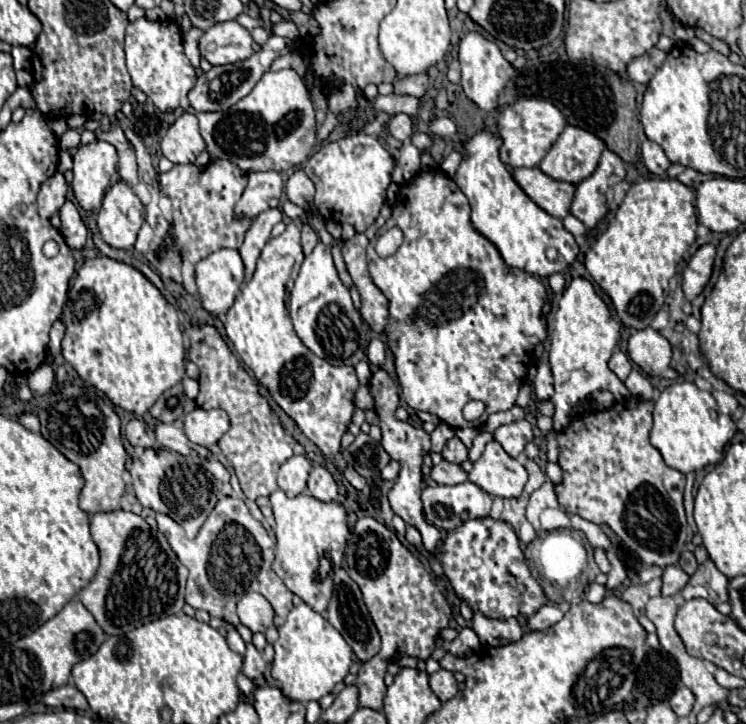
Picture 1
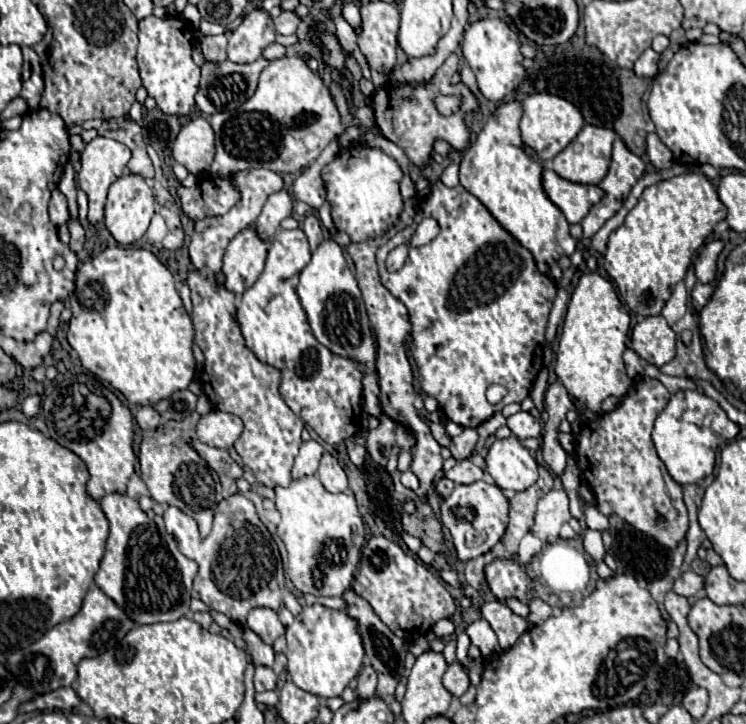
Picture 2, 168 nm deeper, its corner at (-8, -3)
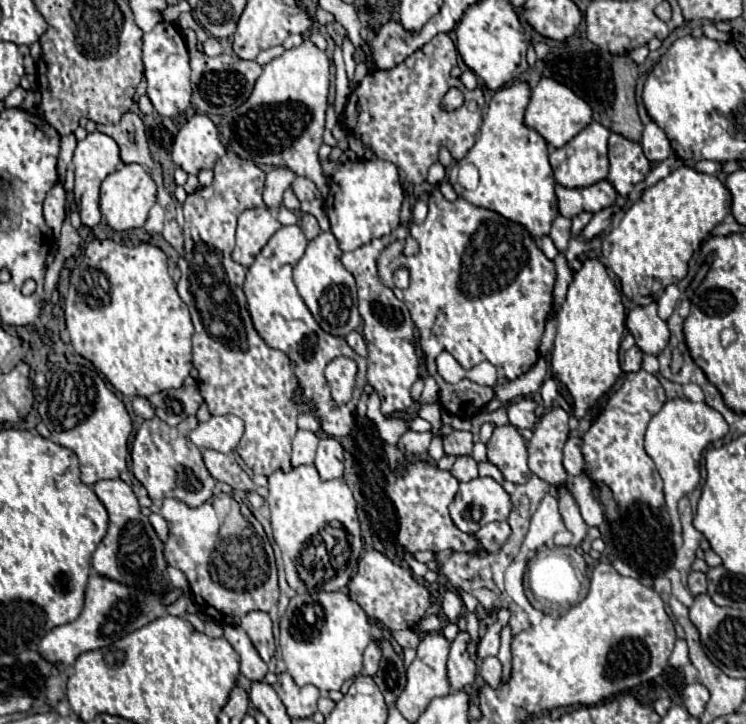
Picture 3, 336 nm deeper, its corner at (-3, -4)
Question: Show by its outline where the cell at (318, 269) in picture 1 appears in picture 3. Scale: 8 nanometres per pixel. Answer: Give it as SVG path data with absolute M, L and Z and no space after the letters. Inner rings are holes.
M331 231L321 233L313 241L309 241L305 255L299 259L299 263L293 269L293 281L297 285L303 303L307 305L313 319L319 323L323 331L335 337L347 337L351 331L359 329L361 315L357 309L355 279L341 265L341 249Z

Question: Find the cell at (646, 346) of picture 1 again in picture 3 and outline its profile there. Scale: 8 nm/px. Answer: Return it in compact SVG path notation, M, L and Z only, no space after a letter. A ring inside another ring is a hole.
M657 303L635 307L627 315L627 329L645 355L659 355L669 343L669 329L657 315Z

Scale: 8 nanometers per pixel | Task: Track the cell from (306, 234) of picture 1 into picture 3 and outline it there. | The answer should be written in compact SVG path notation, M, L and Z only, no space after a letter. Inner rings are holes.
M303 213L301 215L301 229L303 229L303 233L305 233L305 237L311 241L311 239L315 239L319 233L321 233L321 229L319 229L319 225L317 225L317 219L313 217L313 215L307 215L307 213Z

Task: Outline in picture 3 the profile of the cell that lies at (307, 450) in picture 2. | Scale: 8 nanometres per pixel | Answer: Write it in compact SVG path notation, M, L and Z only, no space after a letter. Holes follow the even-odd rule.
M297 431L293 439L293 455L291 455L291 467L299 465L311 465L315 459L315 447L319 443L319 437L311 431Z

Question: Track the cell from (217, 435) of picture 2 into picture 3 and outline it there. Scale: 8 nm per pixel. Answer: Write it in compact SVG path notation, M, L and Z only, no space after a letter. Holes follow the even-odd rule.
M235 415L211 417L205 423L199 423L189 439L199 449L215 449L221 453L231 453L243 435L243 421Z

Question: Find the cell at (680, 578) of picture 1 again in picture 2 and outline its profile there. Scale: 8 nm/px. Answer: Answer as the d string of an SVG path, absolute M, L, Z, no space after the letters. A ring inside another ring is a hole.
M692 570L684 572L682 576L676 578L674 582L674 592L680 594L680 596L696 596L700 590L704 588L704 578Z

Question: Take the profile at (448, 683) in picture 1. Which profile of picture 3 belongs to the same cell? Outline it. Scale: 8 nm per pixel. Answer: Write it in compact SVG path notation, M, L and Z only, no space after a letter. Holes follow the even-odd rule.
M459 633L451 645L449 661L447 661L447 679L451 683L451 691L463 691L465 687L475 685L477 679L477 665L467 655L469 635Z

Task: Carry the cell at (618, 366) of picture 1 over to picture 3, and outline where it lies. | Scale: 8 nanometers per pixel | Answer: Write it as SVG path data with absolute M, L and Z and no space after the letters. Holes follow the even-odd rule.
M625 335L625 339L621 341L619 349L619 363L621 363L621 369L625 373L635 373L641 369L641 357L643 353L637 349L635 341L631 335Z

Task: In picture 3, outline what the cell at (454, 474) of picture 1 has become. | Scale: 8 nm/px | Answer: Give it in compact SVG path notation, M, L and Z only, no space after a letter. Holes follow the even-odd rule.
M463 455L463 457L457 457L453 469L451 469L451 475L457 479L457 481L471 481L477 477L477 461L469 455Z

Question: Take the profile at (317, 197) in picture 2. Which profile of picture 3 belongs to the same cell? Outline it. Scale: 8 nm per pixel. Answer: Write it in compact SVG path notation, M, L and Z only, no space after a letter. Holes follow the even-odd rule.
M297 177L293 181L293 193L299 201L313 201L315 199L315 193L317 193L317 187L311 179L307 177Z

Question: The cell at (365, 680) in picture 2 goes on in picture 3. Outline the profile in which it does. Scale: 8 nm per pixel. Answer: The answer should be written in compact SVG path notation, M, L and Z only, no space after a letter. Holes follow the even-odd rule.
M373 641L373 643L365 649L365 653L363 653L363 675L373 677L373 675L377 673L379 659L381 659L381 649L379 649L379 645Z

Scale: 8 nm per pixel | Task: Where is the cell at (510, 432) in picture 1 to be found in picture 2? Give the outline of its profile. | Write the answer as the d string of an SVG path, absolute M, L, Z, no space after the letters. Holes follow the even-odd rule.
M522 410L516 412L516 414L512 414L512 416L508 418L508 428L510 428L512 434L518 436L520 440L530 438L530 436L540 438L540 434L542 434L542 424L540 424L530 412L522 412Z

